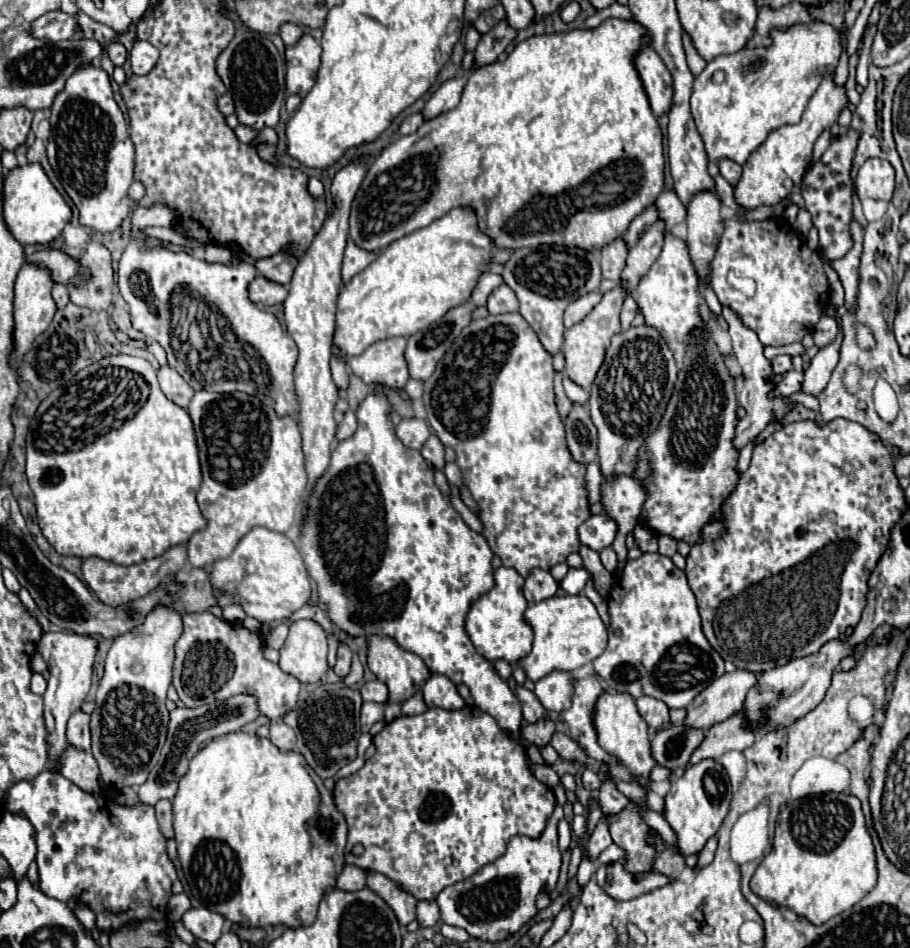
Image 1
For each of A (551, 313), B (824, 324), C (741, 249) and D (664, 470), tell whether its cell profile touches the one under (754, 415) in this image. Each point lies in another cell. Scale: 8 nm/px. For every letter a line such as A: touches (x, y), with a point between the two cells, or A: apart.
A: apart
B: apart
C: touches (745, 325)
D: touches (734, 435)

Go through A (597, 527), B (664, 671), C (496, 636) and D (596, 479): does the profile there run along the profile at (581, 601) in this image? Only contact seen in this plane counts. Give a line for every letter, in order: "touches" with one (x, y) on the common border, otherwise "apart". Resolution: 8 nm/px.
A: apart
B: touches (605, 647)
C: touches (532, 634)
D: apart

